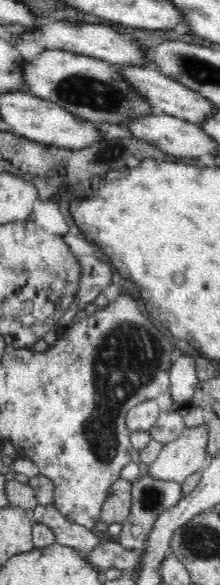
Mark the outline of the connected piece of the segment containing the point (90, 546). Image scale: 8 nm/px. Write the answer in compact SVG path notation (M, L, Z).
M38 504L29 512L29 516L33 523L47 525L55 535L55 542L59 545L69 546L87 554L101 543L101 539L95 535L93 529L86 529L82 525L71 522L59 512L55 505Z

